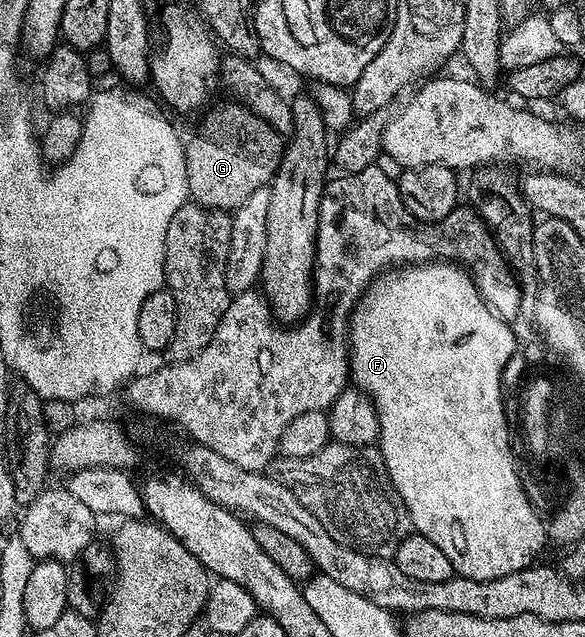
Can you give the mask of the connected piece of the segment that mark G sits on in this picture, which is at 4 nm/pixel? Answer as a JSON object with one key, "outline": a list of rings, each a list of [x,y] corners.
{"outline":[[[230,102],[226,107],[204,112],[206,115],[202,117],[197,132],[190,139],[188,136],[185,143],[185,164],[189,199],[204,207],[232,213],[239,205],[243,205],[243,201],[247,201],[247,197],[251,197],[251,193],[255,193],[255,189],[273,182],[273,175],[279,169],[281,159],[285,155],[286,140],[254,111],[240,102]]]}

